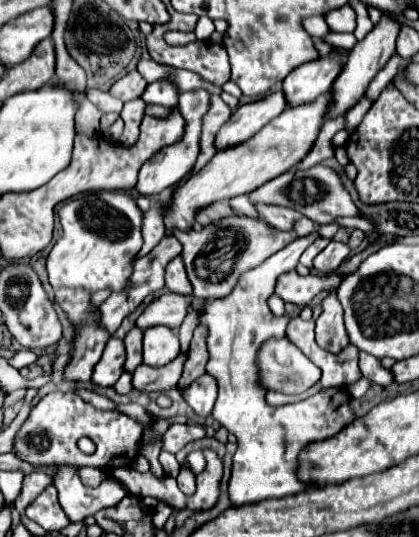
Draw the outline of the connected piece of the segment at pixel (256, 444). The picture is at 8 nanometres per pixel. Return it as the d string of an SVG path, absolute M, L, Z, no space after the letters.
M313 233L309 237L299 237L297 241L289 243L285 249L277 251L273 257L265 259L259 267L241 275L241 281L237 283L233 293L229 293L227 297L221 297L221 299L203 299L201 305L197 307L199 309L199 325L207 327L209 361L205 365L205 371L211 377L215 377L215 381L219 385L219 393L223 393L223 395L217 397L211 417L223 425L229 433L233 433L237 437L237 443L239 443L239 449L233 455L233 471L231 471L231 481L229 481L229 497L231 497L233 505L251 505L251 503L259 503L259 501L265 501L265 499L271 499L271 497L297 495L301 491L317 487L315 483L305 483L297 477L299 453L311 443L317 443L317 441L323 441L323 439L329 439L329 437L337 435L343 427L347 427L349 423L355 421L355 413L349 407L347 387L321 389L319 393L307 397L305 401L285 405L285 407L271 407L265 401L267 391L261 385L261 377L259 377L257 353L259 353L261 345L265 341L273 339L273 337L285 337L285 327L287 327L287 321L281 321L279 317L275 317L271 313L271 309L267 305L267 299L275 291L275 283L277 283L279 275L293 271L299 263L301 253L315 239L317 239L317 233Z

